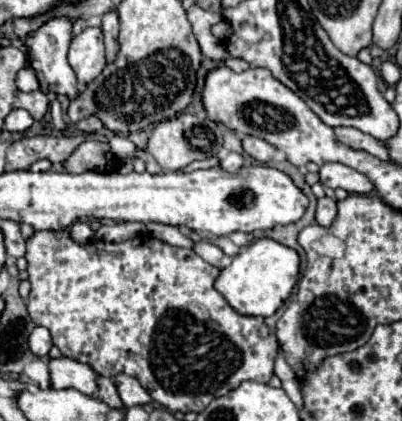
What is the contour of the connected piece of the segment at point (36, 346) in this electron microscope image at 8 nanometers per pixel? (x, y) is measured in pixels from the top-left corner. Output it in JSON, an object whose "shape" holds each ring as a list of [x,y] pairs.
{"shape":[[[36,327],[32,331],[32,335],[30,335],[30,349],[38,357],[46,357],[48,355],[48,351],[52,349],[52,337],[50,337],[48,329]]]}

